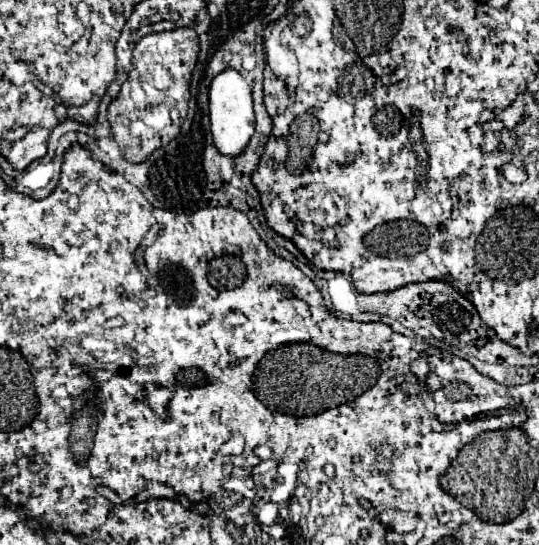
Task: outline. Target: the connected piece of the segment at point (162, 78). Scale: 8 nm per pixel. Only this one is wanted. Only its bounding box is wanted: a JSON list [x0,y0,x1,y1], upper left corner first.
[108,27,200,162]

